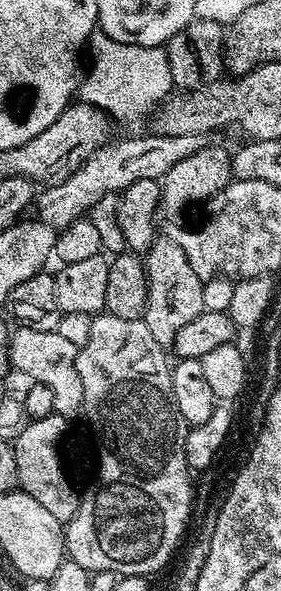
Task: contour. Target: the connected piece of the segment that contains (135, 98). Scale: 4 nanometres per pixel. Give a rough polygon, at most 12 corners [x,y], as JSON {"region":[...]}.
{"region":[[95,31],[79,97],[114,122],[174,92],[164,48]]}

